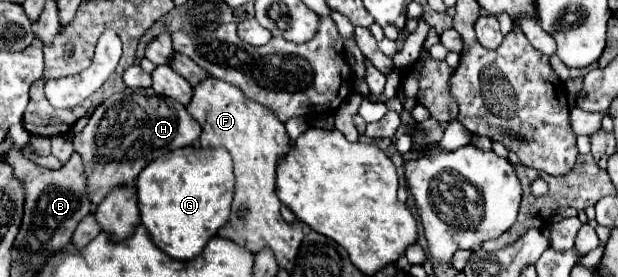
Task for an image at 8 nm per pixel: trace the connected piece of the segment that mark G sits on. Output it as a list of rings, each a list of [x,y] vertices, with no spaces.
[[[182,147],[152,161],[138,175],[136,187],[140,217],[154,245],[172,259],[188,261],[200,255],[204,245],[228,223],[236,185],[226,149]]]

